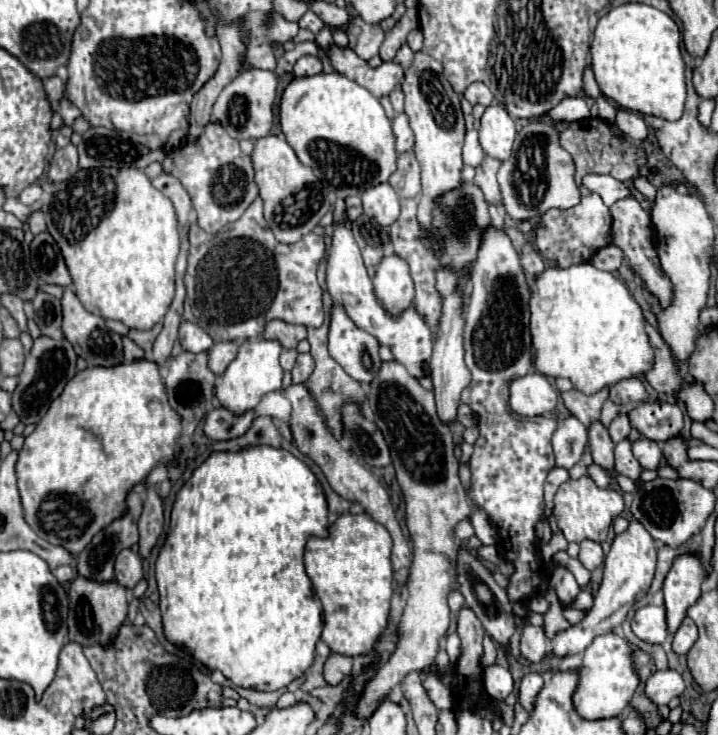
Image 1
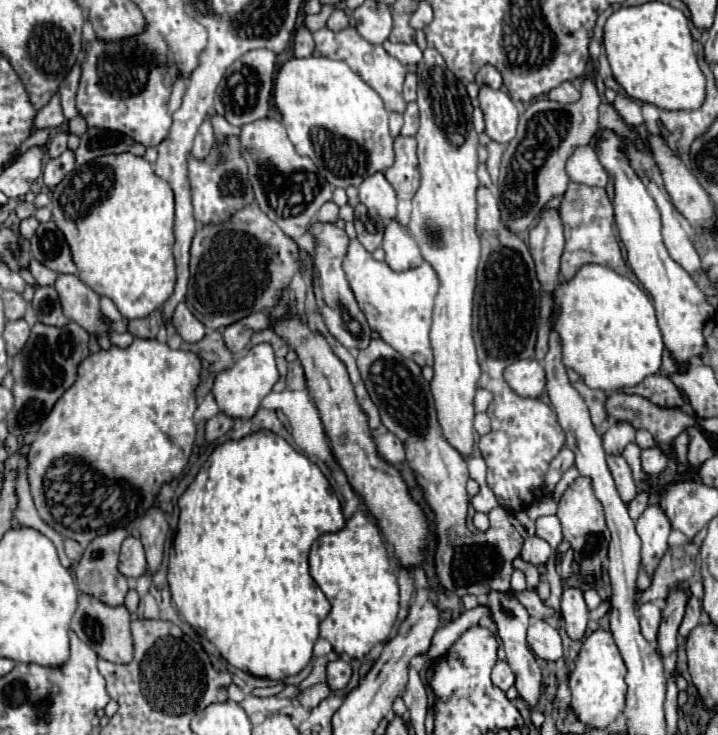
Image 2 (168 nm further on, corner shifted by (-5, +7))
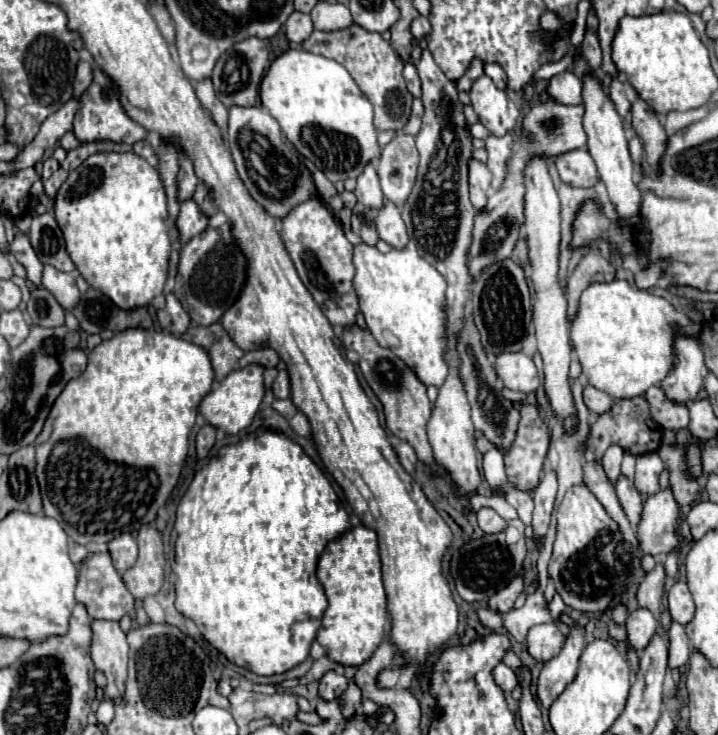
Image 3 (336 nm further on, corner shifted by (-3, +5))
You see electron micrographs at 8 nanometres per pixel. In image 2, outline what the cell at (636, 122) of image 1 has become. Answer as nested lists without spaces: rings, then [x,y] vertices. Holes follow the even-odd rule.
[[[618,95],[616,101],[614,101],[614,107],[616,107],[616,111],[622,115],[622,119],[624,119],[630,127],[638,127],[638,125],[644,123],[642,103],[640,103],[640,101],[630,99],[630,97],[624,97],[624,95]]]

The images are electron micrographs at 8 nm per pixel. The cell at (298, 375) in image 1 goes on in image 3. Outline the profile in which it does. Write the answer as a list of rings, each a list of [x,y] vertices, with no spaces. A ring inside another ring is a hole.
[[[280,371],[274,385],[272,385],[272,393],[276,399],[288,399],[290,397],[290,381],[288,381],[288,373]]]

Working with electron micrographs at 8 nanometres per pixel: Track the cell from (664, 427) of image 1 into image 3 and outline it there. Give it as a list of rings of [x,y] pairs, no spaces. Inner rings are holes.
[[[586,385],[584,387],[584,403],[586,403],[586,407],[590,411],[602,415],[612,407],[612,397],[608,393],[604,393],[604,391],[598,391],[592,385]]]

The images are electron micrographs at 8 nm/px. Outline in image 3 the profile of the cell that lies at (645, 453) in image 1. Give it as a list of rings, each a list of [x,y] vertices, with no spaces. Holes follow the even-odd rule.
[[[646,453],[646,455],[640,455],[636,459],[636,479],[634,479],[634,485],[640,493],[644,495],[654,495],[660,491],[660,483],[658,483],[658,477],[664,469],[664,463],[662,459],[658,457],[658,453]]]

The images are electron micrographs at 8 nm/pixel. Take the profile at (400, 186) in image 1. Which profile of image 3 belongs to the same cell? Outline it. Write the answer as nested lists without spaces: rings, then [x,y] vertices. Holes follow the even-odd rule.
[[[396,133],[394,139],[382,149],[378,161],[378,177],[384,197],[394,205],[402,205],[412,191],[416,171],[418,151],[414,145],[414,137],[406,133]]]

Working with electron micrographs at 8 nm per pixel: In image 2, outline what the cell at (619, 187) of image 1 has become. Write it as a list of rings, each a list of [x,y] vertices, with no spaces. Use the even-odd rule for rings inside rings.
[[[578,147],[574,155],[568,159],[568,175],[572,181],[582,185],[594,185],[594,187],[606,187],[610,183],[608,171],[600,165],[596,151],[588,147]]]

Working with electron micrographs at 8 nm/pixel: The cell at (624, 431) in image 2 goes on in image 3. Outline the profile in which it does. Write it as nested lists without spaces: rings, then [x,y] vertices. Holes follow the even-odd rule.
[[[610,445],[608,451],[604,453],[604,459],[602,459],[602,467],[604,467],[604,473],[608,477],[610,483],[614,483],[618,477],[620,477],[620,463],[622,463],[622,447],[618,445]]]

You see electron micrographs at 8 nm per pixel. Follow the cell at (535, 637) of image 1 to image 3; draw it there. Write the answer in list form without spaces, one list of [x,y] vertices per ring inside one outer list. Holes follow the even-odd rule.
[[[544,623],[530,629],[526,643],[528,653],[536,661],[550,661],[564,647],[564,635],[558,631],[556,623]]]

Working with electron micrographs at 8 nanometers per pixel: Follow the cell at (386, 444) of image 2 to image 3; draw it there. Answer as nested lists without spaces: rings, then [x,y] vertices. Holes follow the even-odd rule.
[[[402,441],[396,449],[396,455],[398,455],[398,459],[400,459],[400,463],[402,463],[402,467],[408,471],[408,473],[414,473],[414,469],[416,469],[416,463],[418,463],[418,459],[416,459],[416,453],[414,453],[414,449],[406,443],[406,441]]]

